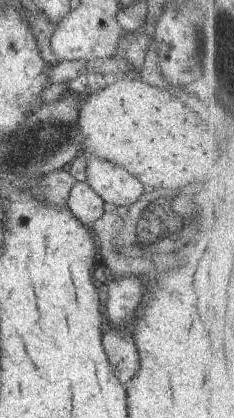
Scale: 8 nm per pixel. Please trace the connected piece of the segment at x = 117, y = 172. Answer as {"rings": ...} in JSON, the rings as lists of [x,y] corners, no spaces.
{"rings":[[[85,153],[87,161],[86,183],[103,198],[104,202],[118,206],[131,206],[144,193],[144,185],[125,168],[103,160],[99,156]]]}

